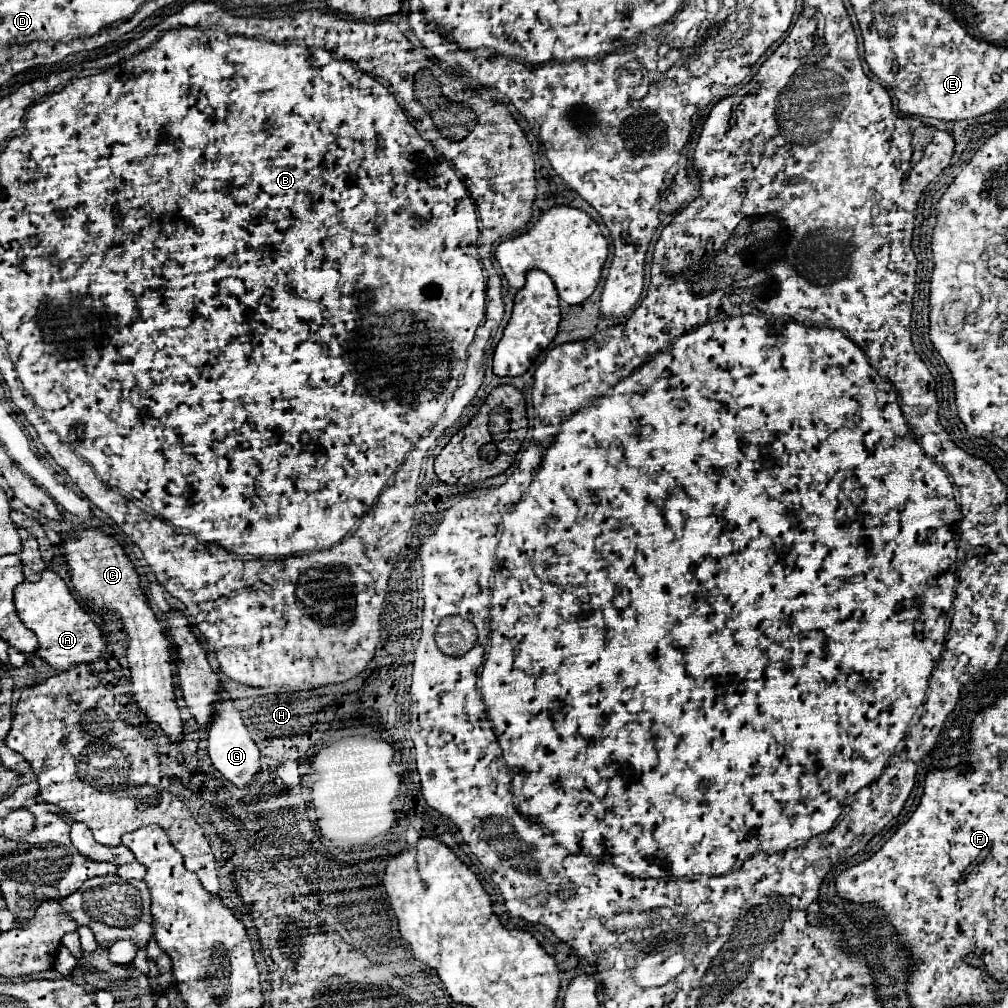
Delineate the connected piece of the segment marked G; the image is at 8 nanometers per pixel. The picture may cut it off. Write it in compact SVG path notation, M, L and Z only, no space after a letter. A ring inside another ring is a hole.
M221 690L219 696L223 698L221 702L215 704L215 716L213 722L209 726L209 756L215 764L215 768L229 780L233 782L237 788L245 788L249 784L253 784L255 776L261 772L261 752L257 748L257 744L251 740L249 730L245 728L239 710L233 706L233 700L227 698L227 692Z

